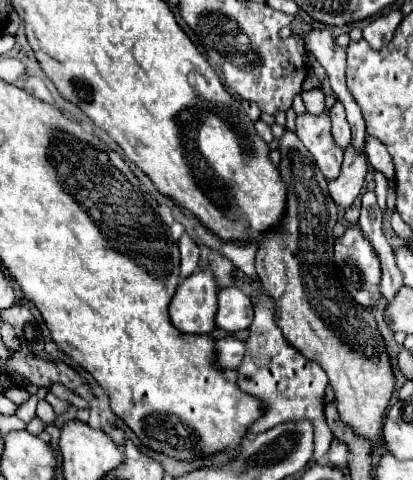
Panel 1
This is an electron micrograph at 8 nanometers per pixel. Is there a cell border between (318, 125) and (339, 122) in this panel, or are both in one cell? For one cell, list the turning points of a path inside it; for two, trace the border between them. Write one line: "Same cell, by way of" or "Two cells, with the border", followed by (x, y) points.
Two cells, with the border (329, 110), (332, 138), (335, 140), (336, 146), (344, 151)

